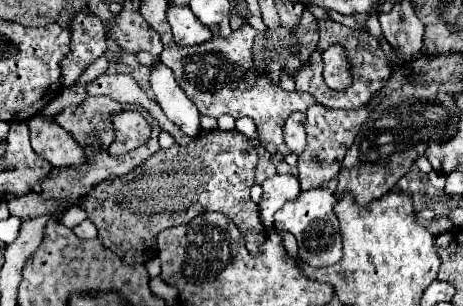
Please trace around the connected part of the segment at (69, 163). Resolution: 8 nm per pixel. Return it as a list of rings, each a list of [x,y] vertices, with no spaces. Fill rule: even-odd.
[[[39,115],[27,121],[31,147],[55,167],[73,167],[83,161],[83,149],[55,123]]]

